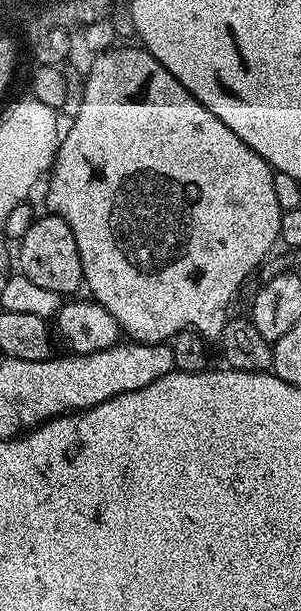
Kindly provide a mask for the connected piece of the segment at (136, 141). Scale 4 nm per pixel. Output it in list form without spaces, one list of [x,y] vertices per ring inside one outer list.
[[[124,45],[119,49],[109,49],[103,53],[97,54],[96,59],[92,63],[92,68],[86,71],[85,78],[85,96],[82,100],[82,109],[78,109],[78,115],[71,120],[68,131],[63,132],[60,145],[56,148],[56,159],[52,162],[50,174],[47,176],[46,184],[48,183],[48,207],[47,210],[51,214],[62,217],[62,221],[66,221],[66,225],[70,225],[70,233],[74,233],[74,241],[78,241],[78,257],[82,257],[82,273],[84,274],[84,283],[89,287],[91,298],[95,302],[100,303],[108,312],[110,317],[114,317],[114,321],[123,324],[126,317],[124,315],[136,315],[136,327],[140,331],[144,331],[148,327],[148,311],[184,311],[184,319],[189,328],[195,329],[204,336],[205,340],[216,341],[219,340],[220,334],[224,326],[228,324],[230,312],[228,306],[232,303],[232,298],[240,291],[240,286],[243,285],[244,279],[248,279],[256,271],[256,266],[267,257],[272,251],[272,246],[277,246],[280,237],[280,216],[282,214],[282,206],[280,207],[280,195],[276,192],[276,179],[272,167],[262,158],[258,153],[254,153],[254,149],[250,149],[250,145],[246,145],[246,141],[242,141],[242,137],[238,137],[238,133],[234,133],[230,129],[226,129],[226,125],[222,125],[222,121],[218,121],[218,117],[214,117],[214,113],[210,113],[210,109],[206,109],[193,95],[181,85],[181,83],[171,75],[156,60],[153,55],[139,46],[128,47],[132,45]]]

